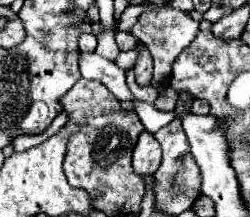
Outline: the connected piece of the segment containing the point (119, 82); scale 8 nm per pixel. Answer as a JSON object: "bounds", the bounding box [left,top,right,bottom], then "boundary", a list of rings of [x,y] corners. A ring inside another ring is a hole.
{"bounds":[80,52,134,100],"boundary":[[[96,52],[80,56],[80,72],[86,80],[102,82],[118,100],[134,100],[126,86],[124,70],[118,68],[114,62],[98,56]]]}

